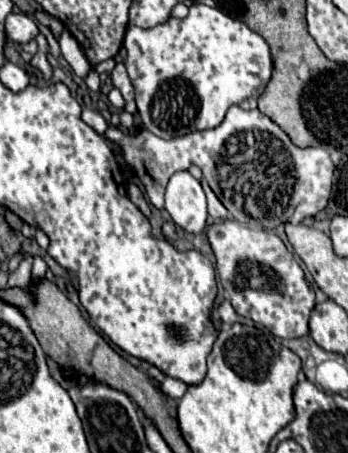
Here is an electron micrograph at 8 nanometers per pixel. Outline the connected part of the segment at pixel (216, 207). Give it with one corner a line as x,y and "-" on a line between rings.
200,181
200,183
202,183
204,193
206,193
206,197
208,197
208,215
210,215
210,217
214,217
214,219
226,219
226,217
228,217
226,207
218,201
218,197
212,193
212,189
208,187
208,183
206,183
206,181

